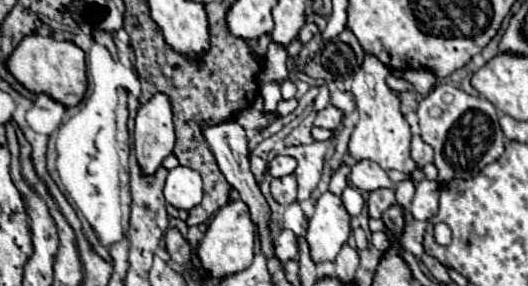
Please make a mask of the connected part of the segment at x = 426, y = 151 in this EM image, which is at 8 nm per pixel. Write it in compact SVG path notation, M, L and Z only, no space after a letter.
M414 135L414 137L412 137L410 155L412 155L412 159L416 161L418 169L424 169L426 163L432 163L432 147L426 145L426 143L420 139L420 135Z

